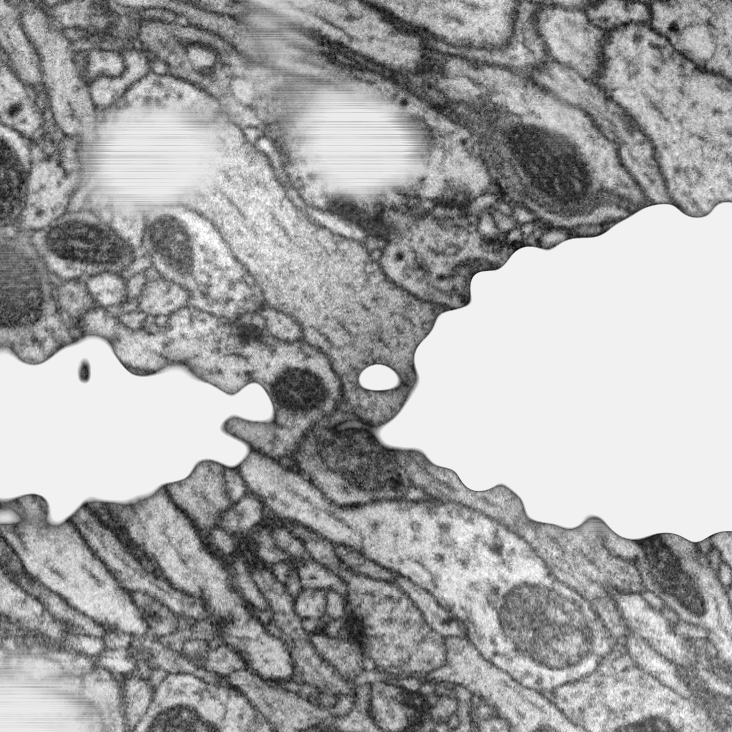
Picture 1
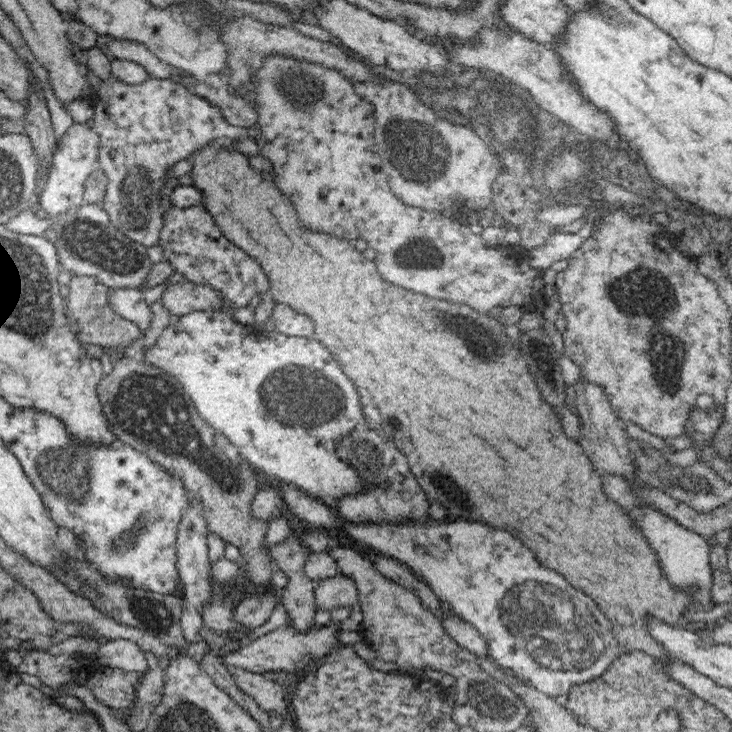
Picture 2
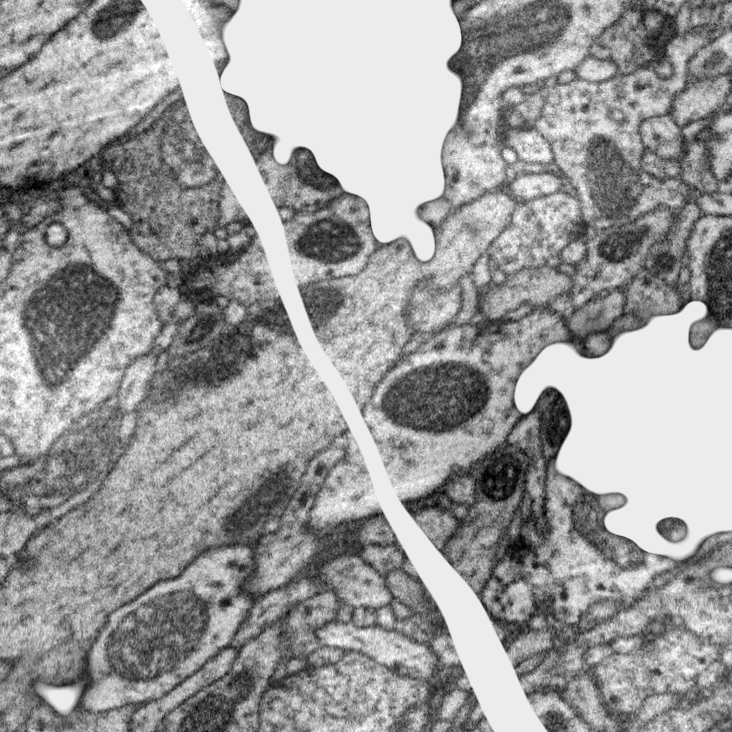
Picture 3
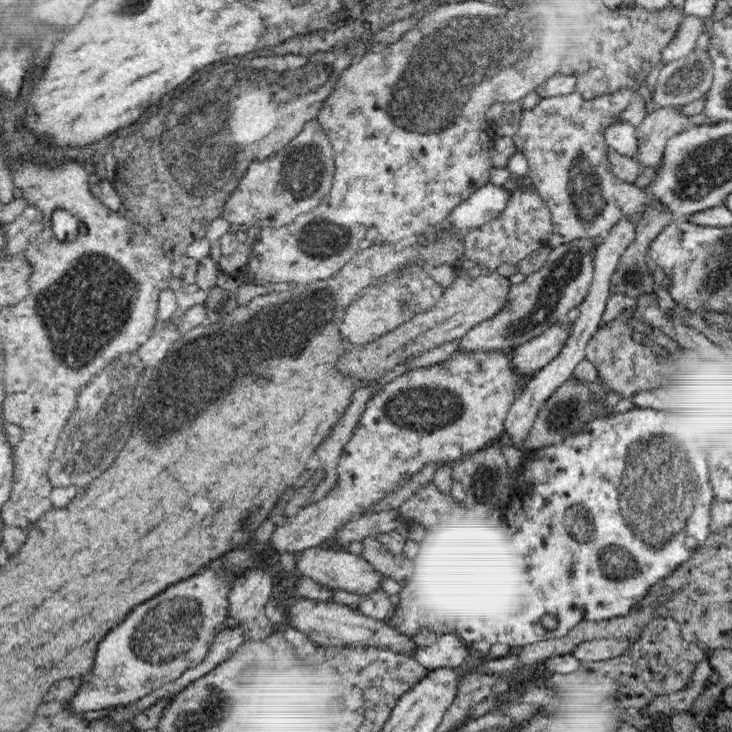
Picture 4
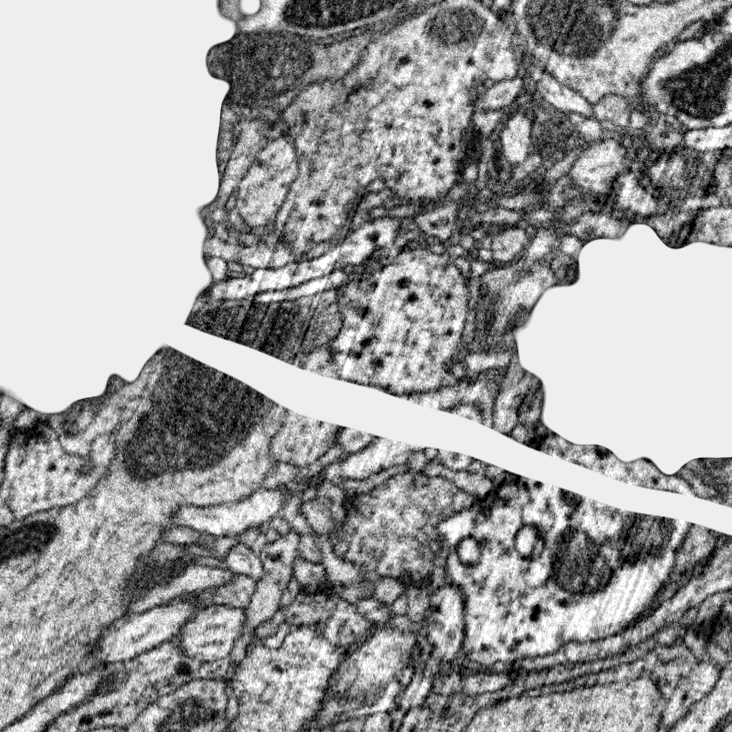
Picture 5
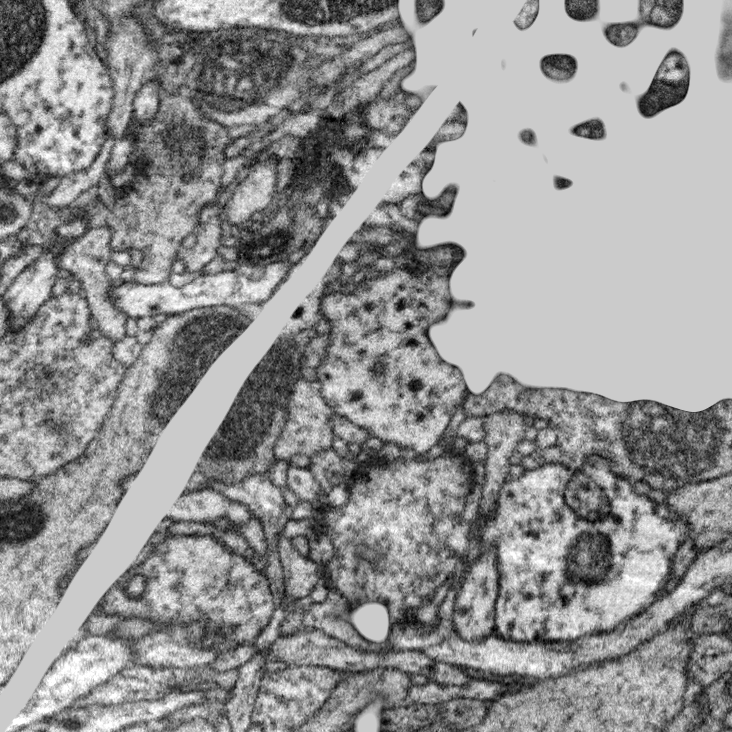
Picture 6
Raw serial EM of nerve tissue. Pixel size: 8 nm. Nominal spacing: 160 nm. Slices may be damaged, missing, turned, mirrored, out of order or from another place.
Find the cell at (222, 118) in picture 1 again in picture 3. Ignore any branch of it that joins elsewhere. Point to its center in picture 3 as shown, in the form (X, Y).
(212, 465)

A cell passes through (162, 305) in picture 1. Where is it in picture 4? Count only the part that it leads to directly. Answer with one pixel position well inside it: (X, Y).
(468, 302)

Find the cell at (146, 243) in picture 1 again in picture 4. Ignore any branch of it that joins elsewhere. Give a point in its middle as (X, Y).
(527, 224)

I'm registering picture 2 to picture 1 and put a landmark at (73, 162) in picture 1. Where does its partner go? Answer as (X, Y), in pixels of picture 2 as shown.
(73, 162)

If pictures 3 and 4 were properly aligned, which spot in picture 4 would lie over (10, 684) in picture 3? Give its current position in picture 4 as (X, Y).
(31, 673)

